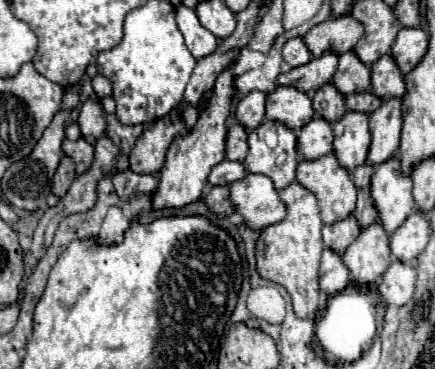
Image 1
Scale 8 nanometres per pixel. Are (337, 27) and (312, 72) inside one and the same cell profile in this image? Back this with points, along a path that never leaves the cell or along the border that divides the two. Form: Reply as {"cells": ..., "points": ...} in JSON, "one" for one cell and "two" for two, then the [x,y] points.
{"cells":"two","points":[[313,57],[320,58],[320,56],[323,56],[325,53],[336,54],[336,56],[339,57]]}

